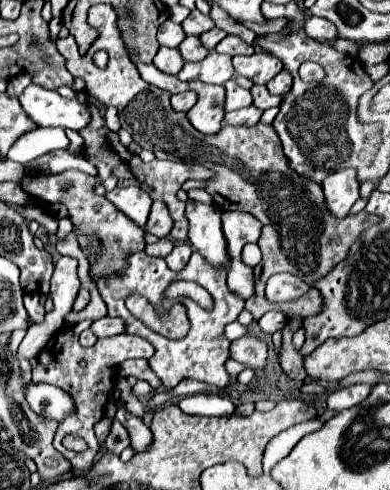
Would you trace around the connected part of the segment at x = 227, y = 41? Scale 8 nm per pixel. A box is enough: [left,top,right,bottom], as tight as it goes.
[215,36,255,56]

